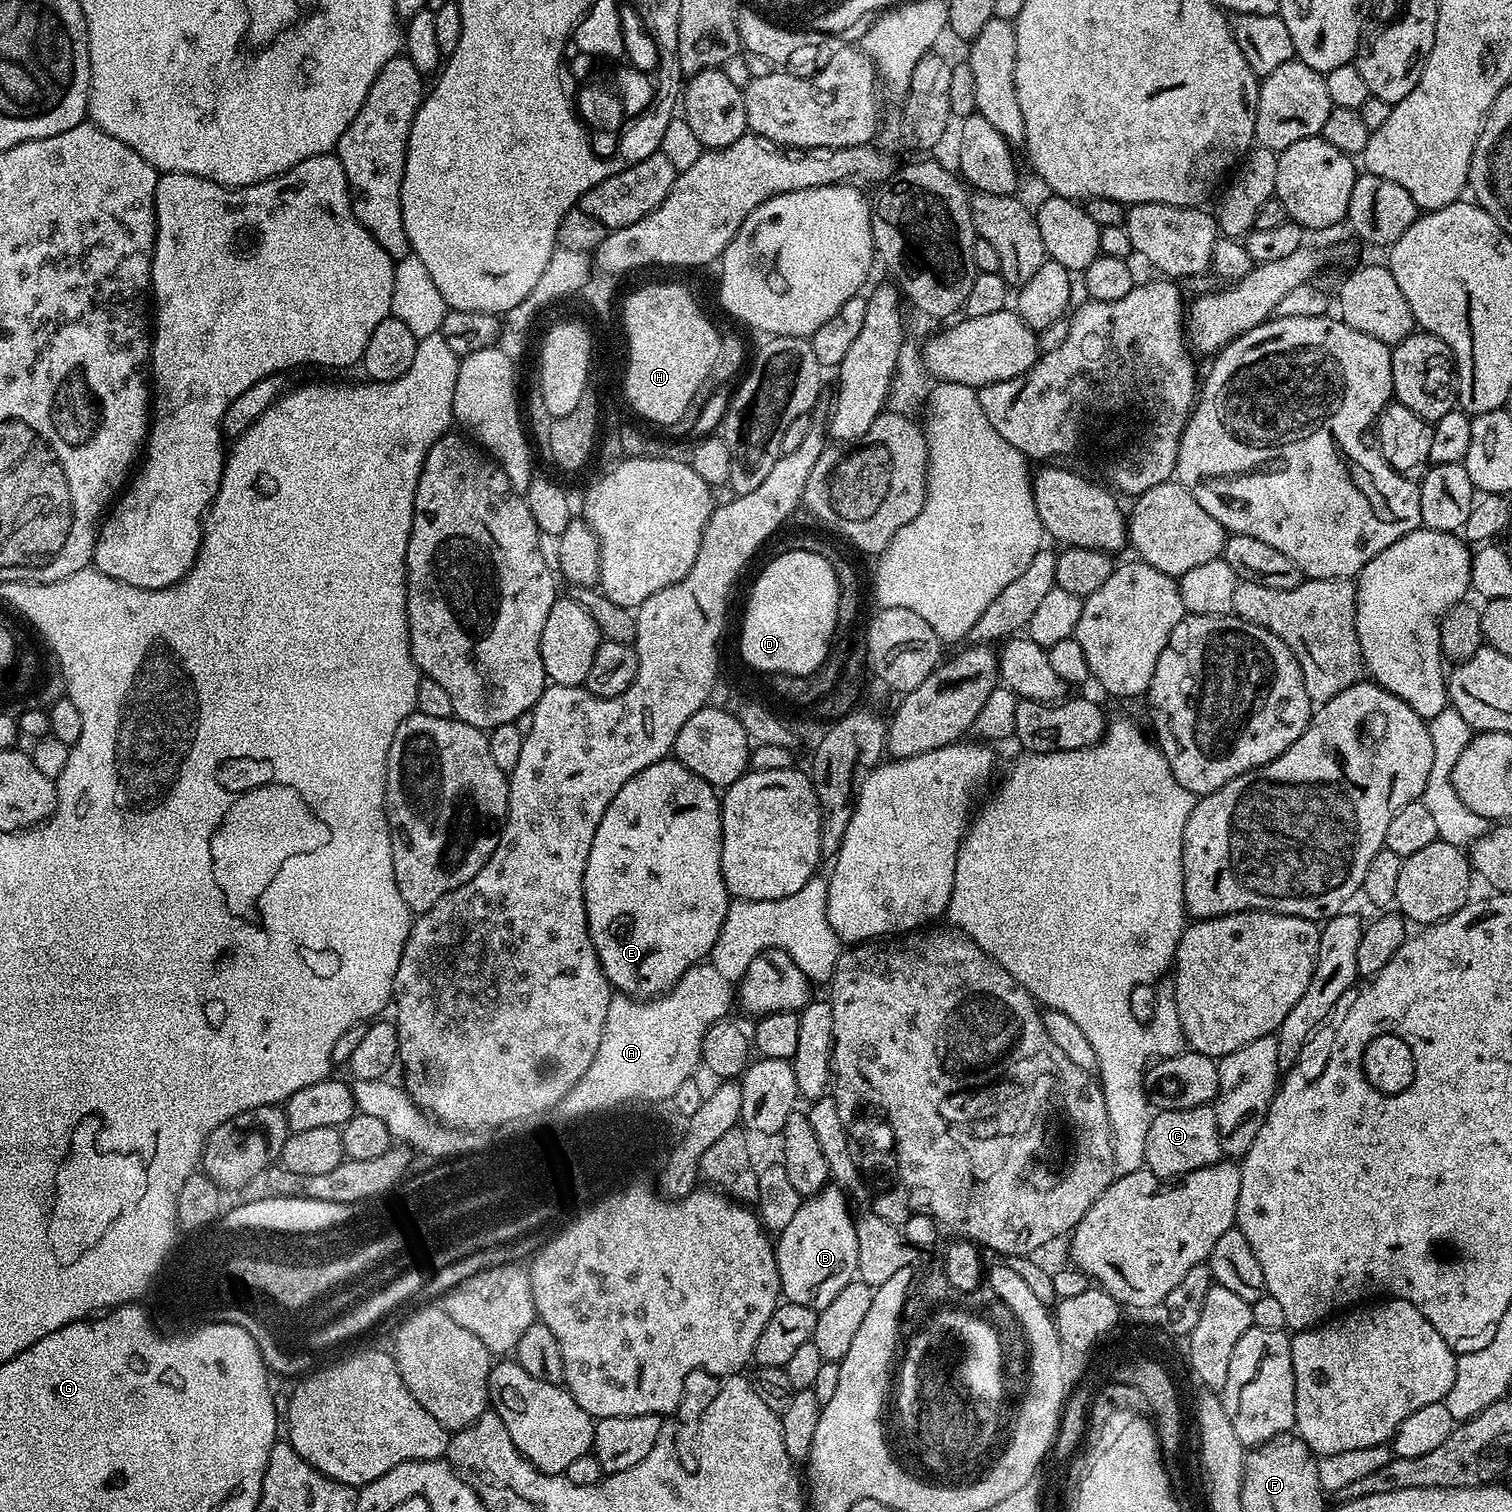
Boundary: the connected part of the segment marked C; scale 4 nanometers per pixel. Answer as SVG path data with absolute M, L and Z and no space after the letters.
M1211 1107L1169 1108L1153 1115L1146 1134L1144 1163L1149 1172L1161 1178L1179 1178L1187 1172L1218 1164L1222 1159L1216 1114Z

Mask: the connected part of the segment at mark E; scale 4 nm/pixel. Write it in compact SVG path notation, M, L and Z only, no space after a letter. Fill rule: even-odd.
M665 758L654 762L654 766L646 766L618 794L614 794L614 802L606 806L606 814L602 814L602 822L598 822L598 830L594 834L594 842L590 846L590 858L586 862L584 875L584 901L586 902L586 918L588 933L594 942L594 950L598 954L604 973L613 989L628 997L655 998L669 993L686 974L686 970L701 963L711 953L714 942L718 942L718 934L722 930L722 922L726 922L726 910L730 903L728 887L722 878L722 822L720 806L722 800L717 789L707 784L698 774L686 770L674 758Z

